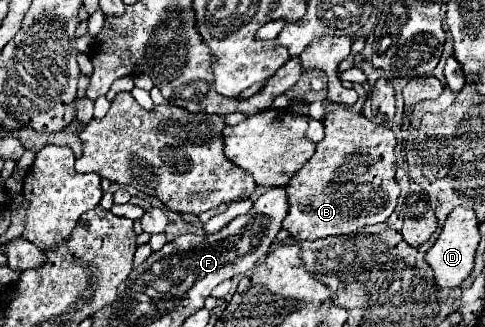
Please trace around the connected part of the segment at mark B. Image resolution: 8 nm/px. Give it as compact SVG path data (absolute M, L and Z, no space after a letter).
M336 110L324 118L324 138L318 142L314 156L292 176L286 184L288 216L282 220L282 228L296 240L318 240L330 234L352 234L362 226L384 222L396 208L400 186L394 178L396 172L396 138L386 126L378 126L364 118L360 112Z

